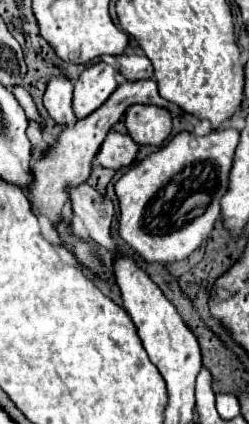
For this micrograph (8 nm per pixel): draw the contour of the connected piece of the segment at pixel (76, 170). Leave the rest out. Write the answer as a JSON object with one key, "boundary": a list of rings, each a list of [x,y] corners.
{"boundary":[[[142,79],[142,81],[124,81],[122,85],[118,85],[118,89],[106,99],[106,105],[102,105],[102,109],[98,109],[98,113],[90,113],[90,117],[78,119],[74,125],[68,125],[62,135],[50,145],[50,149],[46,151],[46,155],[42,155],[42,159],[32,163],[32,183],[30,189],[26,189],[26,197],[32,203],[32,209],[38,215],[48,217],[48,221],[52,225],[72,225],[72,207],[70,207],[70,199],[66,195],[66,185],[80,185],[88,179],[90,175],[90,167],[92,167],[92,159],[98,153],[106,133],[112,129],[112,125],[122,117],[122,113],[134,105],[134,103],[148,103],[148,105],[158,105],[158,107],[166,107],[172,113],[180,113],[184,115],[184,111],[174,105],[168,103],[166,99],[160,97],[156,81],[154,79]]]}

